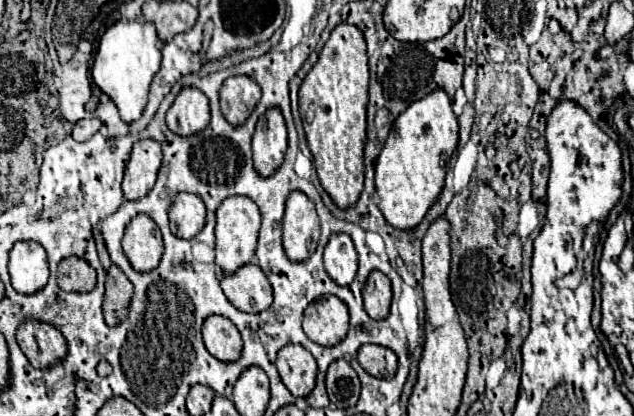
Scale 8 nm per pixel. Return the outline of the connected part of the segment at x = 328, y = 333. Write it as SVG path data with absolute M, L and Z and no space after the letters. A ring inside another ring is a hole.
M321 297L305 309L305 335L323 347L333 347L347 337L349 315L347 305L337 297Z

